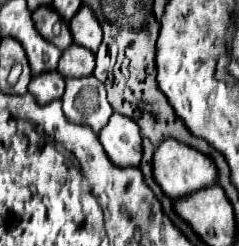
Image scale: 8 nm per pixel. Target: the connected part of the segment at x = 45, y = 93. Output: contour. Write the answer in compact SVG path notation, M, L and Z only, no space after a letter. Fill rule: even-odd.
M57 71L35 75L29 83L29 93L35 97L35 101L39 105L47 105L47 103L59 99L63 95L63 91L65 91L65 81Z

